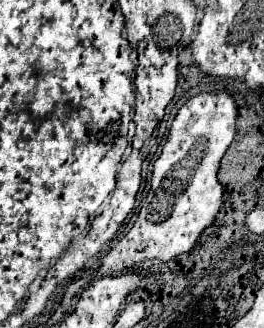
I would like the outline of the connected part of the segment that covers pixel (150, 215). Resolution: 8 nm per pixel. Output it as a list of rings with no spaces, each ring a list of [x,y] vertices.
[[[203,92],[181,106],[171,124],[163,152],[153,166],[151,190],[141,202],[135,226],[105,254],[95,276],[125,274],[129,270],[139,270],[145,264],[153,264],[155,260],[169,262],[191,250],[193,242],[211,226],[223,204],[223,186],[217,180],[217,172],[219,162],[235,136],[235,118],[237,108],[227,92]]]

